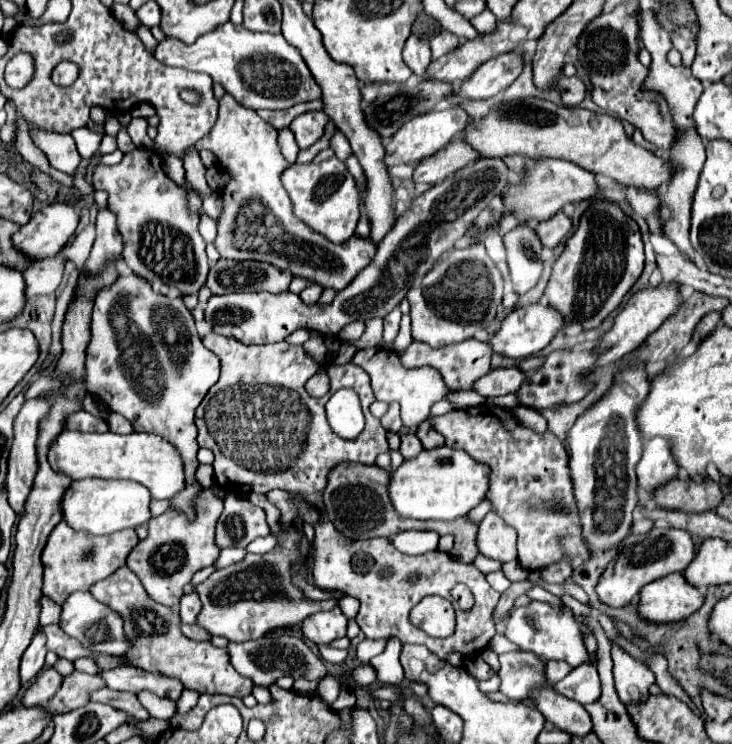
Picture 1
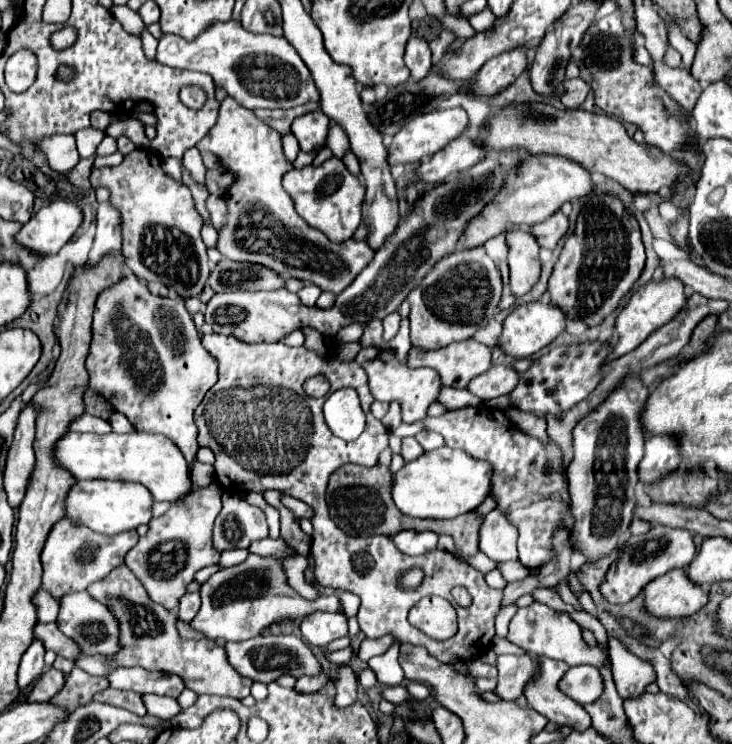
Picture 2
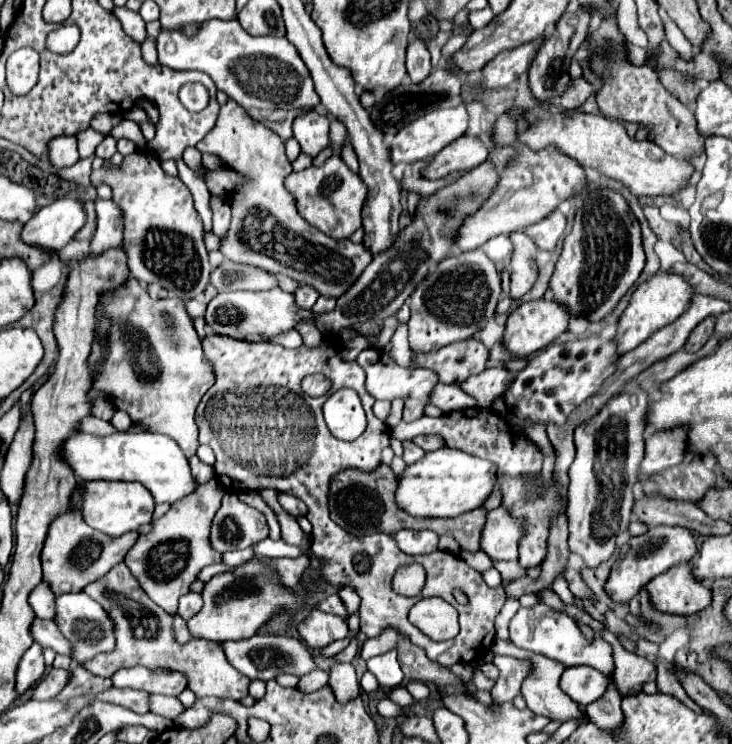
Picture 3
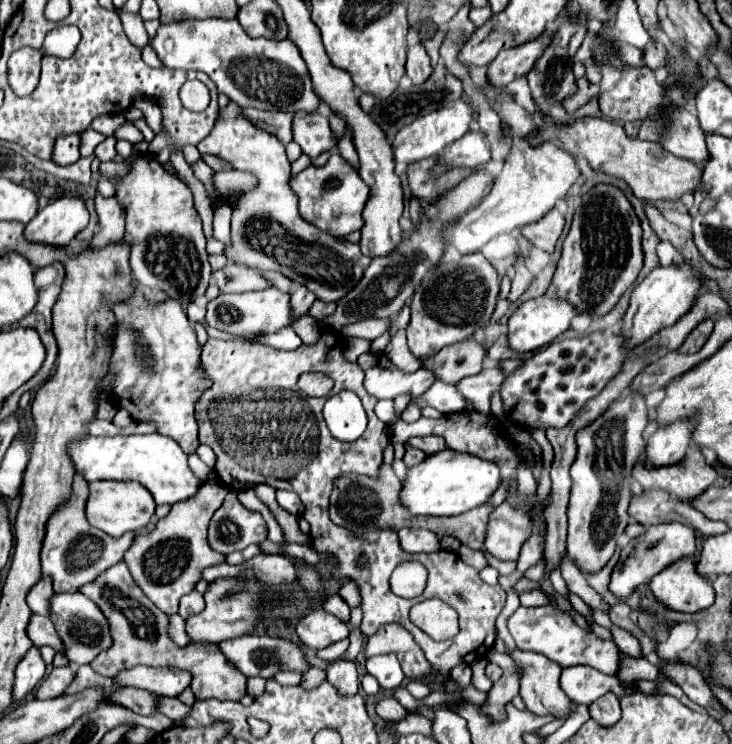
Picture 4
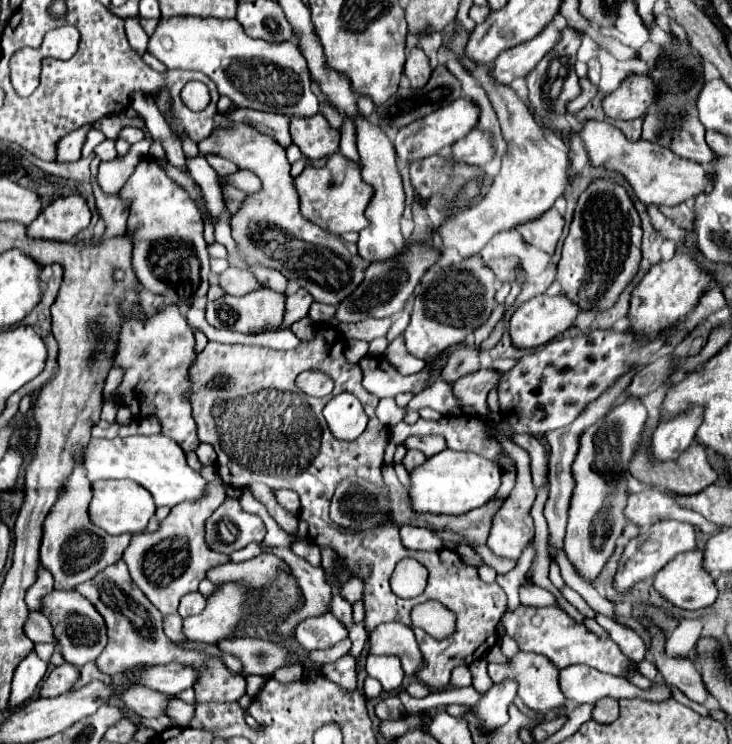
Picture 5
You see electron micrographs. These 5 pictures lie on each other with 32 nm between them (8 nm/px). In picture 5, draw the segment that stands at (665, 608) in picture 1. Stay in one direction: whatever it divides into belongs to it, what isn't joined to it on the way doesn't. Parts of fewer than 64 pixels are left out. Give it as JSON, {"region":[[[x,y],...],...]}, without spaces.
{"region":[[[702,550],[676,556],[654,576],[656,592],[682,610],[700,610],[716,600],[712,576],[702,570]]]}

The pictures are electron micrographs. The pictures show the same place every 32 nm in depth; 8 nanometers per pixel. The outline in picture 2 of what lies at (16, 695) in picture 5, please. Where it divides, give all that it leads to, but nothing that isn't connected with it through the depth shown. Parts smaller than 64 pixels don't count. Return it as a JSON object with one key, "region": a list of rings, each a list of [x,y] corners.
{"region":[[[34,640],[20,662],[20,670],[18,670],[18,686],[20,688],[26,688],[32,680],[36,680],[42,674],[44,654],[46,654],[46,648],[42,648],[42,640]]]}

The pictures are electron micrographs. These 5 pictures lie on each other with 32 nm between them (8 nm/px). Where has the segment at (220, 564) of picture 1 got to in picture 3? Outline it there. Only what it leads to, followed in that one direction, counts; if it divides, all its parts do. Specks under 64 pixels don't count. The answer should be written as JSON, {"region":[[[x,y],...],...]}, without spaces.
{"region":[[[246,548],[246,550],[232,550],[232,552],[224,552],[222,554],[222,564],[226,564],[226,566],[240,566],[240,564],[244,564],[250,556],[254,556],[254,552],[252,552],[252,548]]]}

